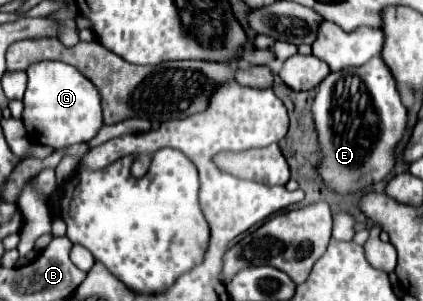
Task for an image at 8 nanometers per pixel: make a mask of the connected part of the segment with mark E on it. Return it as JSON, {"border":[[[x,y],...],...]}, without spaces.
{"border":[[[376,55],[360,67],[330,73],[316,89],[312,113],[324,155],[318,171],[334,191],[354,193],[390,173],[394,147],[406,127],[406,109],[382,57]]]}

